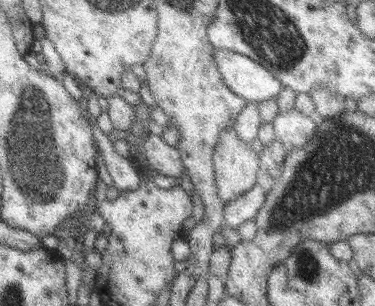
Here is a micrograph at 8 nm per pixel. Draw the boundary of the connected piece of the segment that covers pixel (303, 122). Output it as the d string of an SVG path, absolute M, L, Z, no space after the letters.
M290 108L287 112L278 112L270 125L274 140L281 144L287 154L293 148L303 148L313 138L316 121Z

